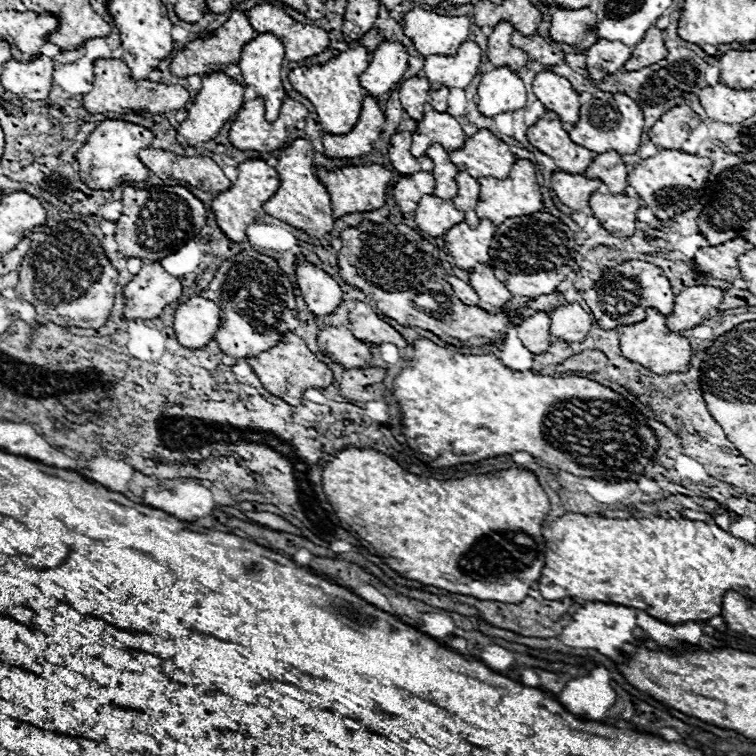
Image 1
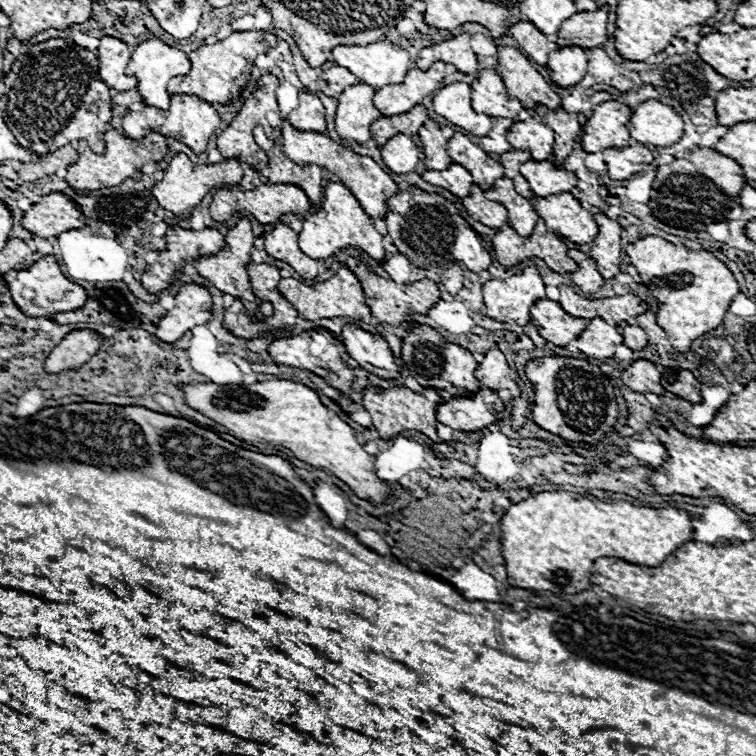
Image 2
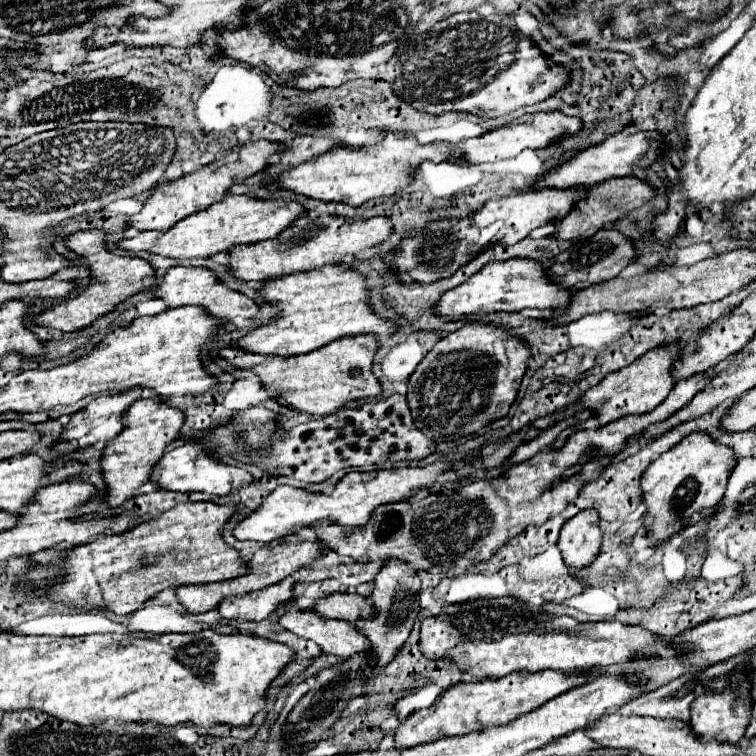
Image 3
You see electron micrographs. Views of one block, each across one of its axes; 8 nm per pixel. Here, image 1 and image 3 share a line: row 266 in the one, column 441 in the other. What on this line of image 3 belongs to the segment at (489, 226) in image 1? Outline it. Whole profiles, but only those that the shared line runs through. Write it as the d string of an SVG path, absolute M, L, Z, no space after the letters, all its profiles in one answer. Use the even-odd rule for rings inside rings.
M472 454L466 458L452 456L452 458L440 458L434 464L426 468L398 468L398 470L378 470L378 472L350 472L346 478L342 478L334 492L330 496L326 494L310 494L300 488L292 486L278 486L252 514L248 514L244 520L240 520L234 526L234 536L238 540L260 540L260 542L272 542L278 536L290 536L298 530L306 528L308 524L314 524L316 520L332 520L342 526L362 526L368 522L372 510L386 502L400 502L406 494L418 492L418 488L428 490L436 478L442 472L448 470L460 470L464 464L482 458L482 454Z

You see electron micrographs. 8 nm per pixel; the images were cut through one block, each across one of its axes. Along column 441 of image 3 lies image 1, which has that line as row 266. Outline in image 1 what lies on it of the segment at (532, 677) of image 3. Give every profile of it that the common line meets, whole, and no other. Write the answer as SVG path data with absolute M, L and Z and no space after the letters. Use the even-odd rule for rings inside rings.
M738 236L736 240L724 242L720 246L700 248L694 256L694 264L696 264L696 270L706 278L734 282L736 278L742 276L738 268L738 258L746 250L748 250L748 242Z

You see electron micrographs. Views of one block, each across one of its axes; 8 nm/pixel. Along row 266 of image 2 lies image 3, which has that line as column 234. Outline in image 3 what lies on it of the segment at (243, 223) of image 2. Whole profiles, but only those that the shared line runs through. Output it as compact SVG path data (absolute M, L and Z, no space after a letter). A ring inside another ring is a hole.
M224 196L224 200L214 202L210 208L186 216L168 232L140 232L136 238L122 240L118 246L132 252L152 252L168 258L208 258L216 252L224 252L230 246L254 244L278 236L288 224L304 214L298 202L286 200L254 200L248 196Z

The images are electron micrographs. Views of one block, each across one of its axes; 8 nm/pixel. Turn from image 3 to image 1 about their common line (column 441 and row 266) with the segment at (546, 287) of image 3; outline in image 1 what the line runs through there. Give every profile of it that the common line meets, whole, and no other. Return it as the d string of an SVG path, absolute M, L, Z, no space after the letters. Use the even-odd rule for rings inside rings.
M298 262L296 278L304 302L316 316L328 316L340 306L342 288L324 270L310 262Z

